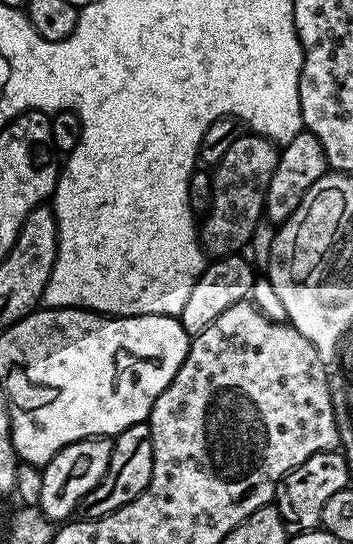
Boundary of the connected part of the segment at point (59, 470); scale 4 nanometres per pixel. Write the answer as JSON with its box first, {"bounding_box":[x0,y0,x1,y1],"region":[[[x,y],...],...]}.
{"bounding_box":[37,436,114,522],"region":[[[90,436],[65,446],[47,464],[42,465],[37,505],[52,522],[67,522],[79,512],[79,503],[105,478],[109,470],[114,443],[105,436]]]}

